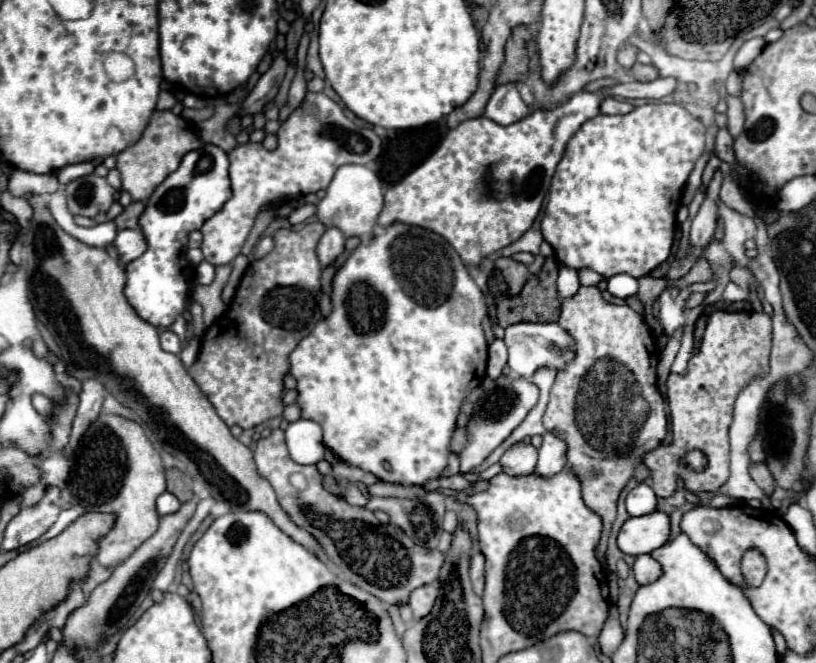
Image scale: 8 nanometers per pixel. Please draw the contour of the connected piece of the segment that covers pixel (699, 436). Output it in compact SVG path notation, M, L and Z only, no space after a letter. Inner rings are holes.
M714 311L708 315L706 331L700 343L700 351L692 355L688 363L688 373L684 377L670 375L668 381L668 407L672 417L672 435L674 441L668 447L658 447L642 457L642 463L652 471L652 489L658 497L668 497L676 491L676 481L682 479L686 487L694 493L698 491L718 491L728 479L728 427L732 423L732 405L736 395L748 385L748 381L756 375L764 375L768 369L768 353L770 353L770 339L772 339L772 323L764 311L752 313L728 313L728 311ZM700 449L708 463L702 471L694 471L684 465L682 457L692 451Z

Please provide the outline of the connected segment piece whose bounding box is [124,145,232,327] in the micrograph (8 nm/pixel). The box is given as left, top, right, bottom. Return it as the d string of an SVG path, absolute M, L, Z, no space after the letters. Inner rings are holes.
M214 145L190 151L182 157L178 171L170 173L154 193L144 201L146 211L138 225L148 243L148 249L126 265L124 295L134 311L154 327L170 327L176 317L186 311L190 287L194 279L192 265L186 259L188 235L204 225L230 199L228 155Z

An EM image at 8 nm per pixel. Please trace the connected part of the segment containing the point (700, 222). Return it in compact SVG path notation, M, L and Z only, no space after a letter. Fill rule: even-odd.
M718 169L714 173L708 189L706 189L704 203L700 205L700 211L692 221L690 247L706 249L708 243L712 241L714 231L716 231L716 219L718 219L718 193L720 193L720 187L722 187L722 173Z

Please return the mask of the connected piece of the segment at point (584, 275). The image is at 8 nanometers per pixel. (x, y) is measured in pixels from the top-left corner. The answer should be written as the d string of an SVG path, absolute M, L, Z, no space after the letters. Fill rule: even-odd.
M580 269L578 271L578 277L580 277L580 283L582 285L598 285L602 281L602 275L598 275L592 269Z

